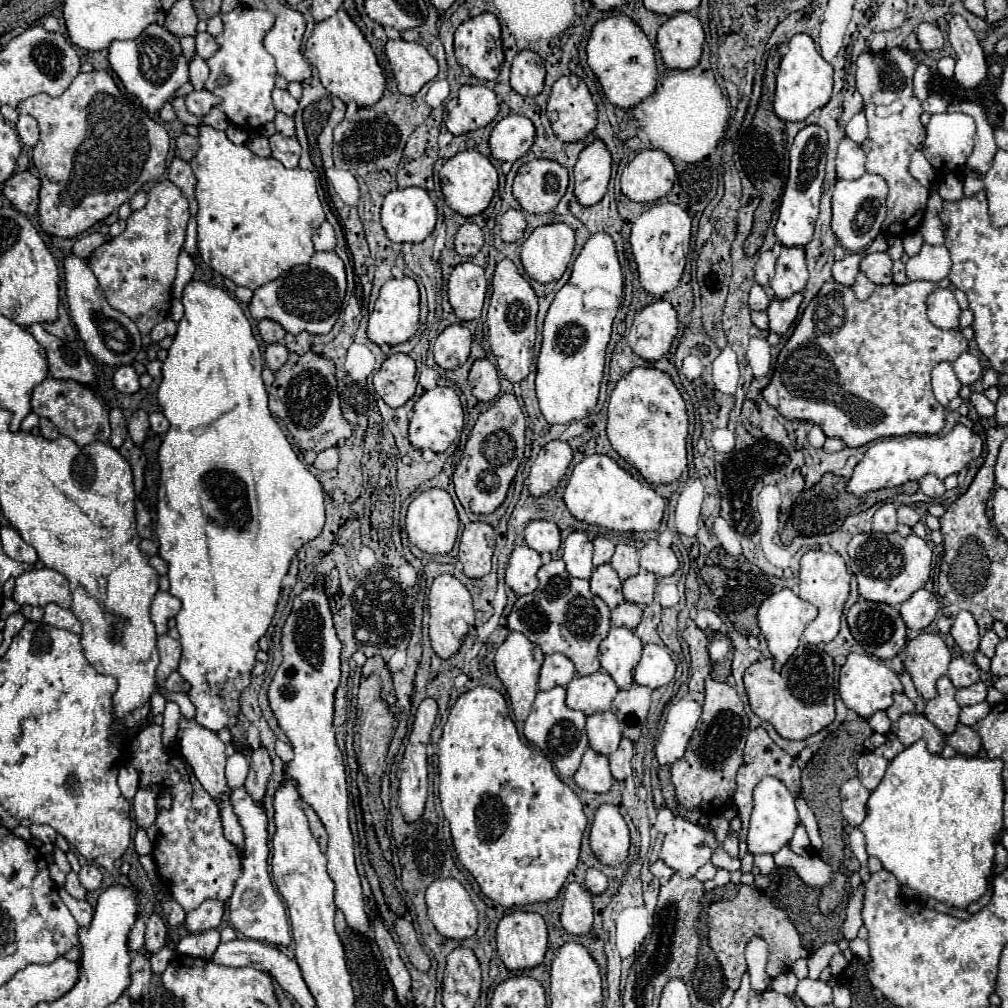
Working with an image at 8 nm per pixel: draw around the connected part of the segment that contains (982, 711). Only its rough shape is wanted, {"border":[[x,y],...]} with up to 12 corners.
{"border":[[986,701],[962,707],[960,723],[974,725],[988,715]]}

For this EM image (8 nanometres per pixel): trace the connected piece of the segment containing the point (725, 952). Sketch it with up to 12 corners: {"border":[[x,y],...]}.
{"border":[[756,887],[710,905],[708,941],[728,989],[748,971],[744,947],[768,943],[782,971],[804,955],[788,915]]}

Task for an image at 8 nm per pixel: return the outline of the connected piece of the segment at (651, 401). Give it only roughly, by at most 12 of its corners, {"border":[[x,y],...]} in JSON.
{"border":[[624,375],[608,439],[652,483],[686,471],[688,413],[670,375]]}

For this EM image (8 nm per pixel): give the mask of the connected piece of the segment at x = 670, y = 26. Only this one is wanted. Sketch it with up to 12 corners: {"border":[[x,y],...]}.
{"border":[[672,15],[656,49],[670,69],[692,69],[702,57],[696,15]]}

